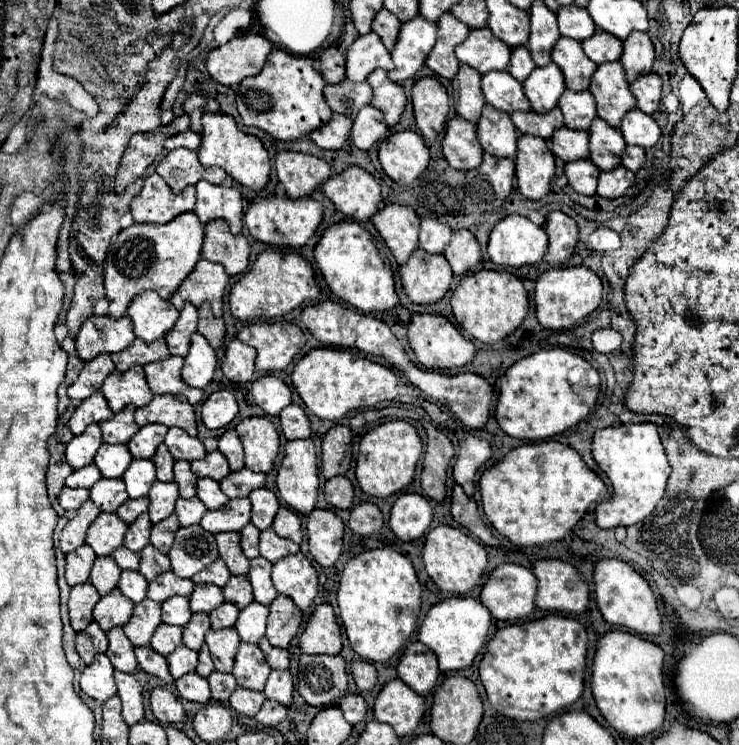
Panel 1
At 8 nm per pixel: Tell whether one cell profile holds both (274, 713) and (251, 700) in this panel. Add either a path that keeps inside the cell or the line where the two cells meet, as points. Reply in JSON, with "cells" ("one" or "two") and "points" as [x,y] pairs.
{"cells":"two","points":[[253,720],[254,716],[261,710],[261,707],[263,706],[263,703],[266,701],[266,699]]}

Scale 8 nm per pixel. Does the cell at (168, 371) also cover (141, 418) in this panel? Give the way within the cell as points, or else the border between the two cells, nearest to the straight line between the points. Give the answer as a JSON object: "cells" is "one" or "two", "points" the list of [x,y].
{"cells":"two","points":[[154,396],[164,394],[169,394],[172,396],[184,396],[184,398],[186,398],[186,400],[193,406]]}

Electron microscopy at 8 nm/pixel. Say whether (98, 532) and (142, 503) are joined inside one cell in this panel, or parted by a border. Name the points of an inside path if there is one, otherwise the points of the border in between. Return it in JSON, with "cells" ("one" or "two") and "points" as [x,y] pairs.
{"cells":"two","points":[[115,512],[125,523],[127,523],[128,526]]}

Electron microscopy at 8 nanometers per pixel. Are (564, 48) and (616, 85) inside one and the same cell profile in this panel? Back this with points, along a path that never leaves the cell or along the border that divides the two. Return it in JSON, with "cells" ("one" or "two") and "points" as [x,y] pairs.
{"cells":"two","points":[[588,90],[592,74],[595,72],[595,69],[597,69],[598,66]]}

